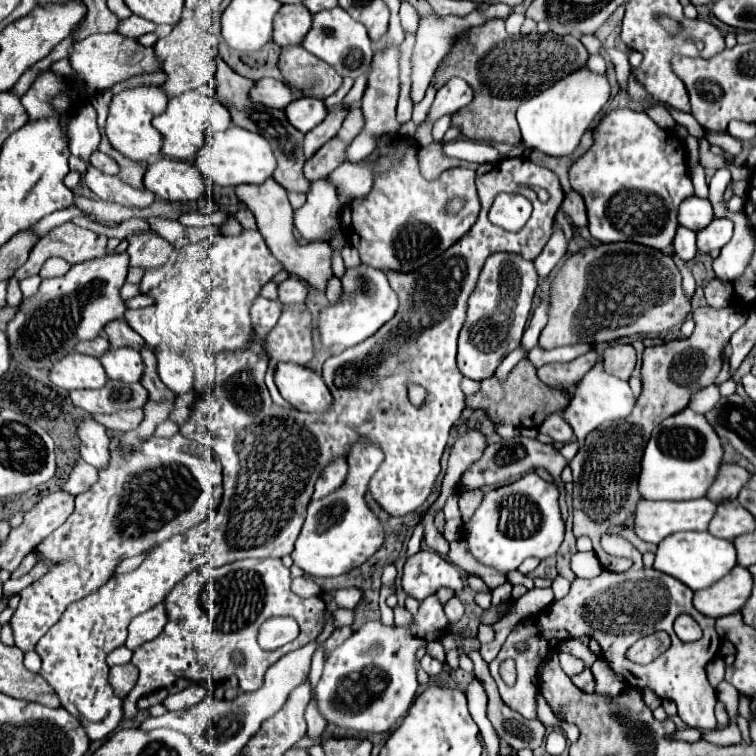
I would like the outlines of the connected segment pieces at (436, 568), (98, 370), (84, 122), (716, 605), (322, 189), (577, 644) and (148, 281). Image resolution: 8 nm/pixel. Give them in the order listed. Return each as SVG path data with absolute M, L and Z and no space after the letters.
M419 551L405 561L403 589L409 597L423 601L439 587L445 587L447 581L455 581L455 591L465 585L465 581L459 577L457 567L435 551Z
M69 353L59 359L49 369L49 379L53 385L73 391L73 389L99 389L107 383L105 369L97 357Z
M87 103L67 125L69 141L71 141L71 153L81 157L89 165L89 157L99 151L101 133L97 129L97 113L91 103Z
M735 565L729 571L729 575L725 575L711 587L695 591L693 605L699 613L707 617L717 619L723 615L731 615L731 613L737 613L743 607L743 603L749 599L751 587L753 587L753 581L749 571L745 567Z
M327 179L311 183L307 203L295 211L295 227L307 241L327 241L329 233L339 227L341 203L335 187Z
M569 641L569 643L561 643L559 645L559 651L565 651L565 653L569 653L569 655L573 655L573 657L577 657L577 659L581 659L583 663L585 663L585 669L591 669L591 665L595 663L595 655L589 651L589 647L587 647L587 643L585 641Z
M153 269L153 271L147 271L145 275L143 275L143 279L141 279L141 283L139 283L139 291L141 291L141 295L145 295L145 293L149 293L157 283L161 281L161 269Z

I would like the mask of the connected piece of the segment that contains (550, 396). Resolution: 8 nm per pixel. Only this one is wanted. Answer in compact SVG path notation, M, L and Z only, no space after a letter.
M529 359L519 361L515 369L509 373L509 379L505 383L499 383L495 377L489 377L481 381L479 393L467 397L467 407L485 409L493 421L501 419L515 427L539 427L547 415L561 413L563 407L567 407L567 403L569 403L567 393L545 387L545 383L537 379L535 367L529 363Z

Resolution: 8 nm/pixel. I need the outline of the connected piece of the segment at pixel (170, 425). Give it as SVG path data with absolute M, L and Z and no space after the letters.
M171 419L157 425L157 435L161 435L161 437L173 437L175 433L179 433L179 425L173 423Z

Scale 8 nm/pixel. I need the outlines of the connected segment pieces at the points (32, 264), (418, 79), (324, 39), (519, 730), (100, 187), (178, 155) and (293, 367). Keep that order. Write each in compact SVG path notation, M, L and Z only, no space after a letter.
M75 223L59 225L37 241L37 245L29 253L29 259L15 271L13 277L21 281L31 275L37 275L41 265L49 257L61 257L69 263L81 263L93 257L101 257L107 253L105 245L107 245L105 235L97 235Z
M497 3L497 5L487 7L485 11L473 11L467 17L453 17L453 15L439 17L439 19L437 17L423 17L421 23L419 23L419 29L417 29L415 47L413 47L413 55L411 55L411 101L419 103L425 97L425 91L431 83L431 77L433 77L439 61L449 53L449 47L457 39L459 33L463 33L469 27L483 25L489 19L507 19L511 13L513 13L513 9L509 5Z
M333 7L313 15L313 27L301 41L305 49L309 49L315 57L329 63L341 77L357 79L359 75L367 73L373 59L373 43L361 23L357 23L345 9Z
M471 651L467 657L473 661L475 677L481 681L481 685L485 687L485 693L489 697L487 715L489 715L499 739L505 739L515 751L537 749L545 739L543 723L537 719L525 719L523 715L517 715L509 707L505 707L505 703L501 703L501 699L499 699L497 685L495 685L493 677L489 675L489 667L481 659L479 651Z
M89 165L87 173L83 175L83 181L103 201L115 201L115 203L129 205L129 207L149 207L149 203L153 203L153 199L155 199L155 195L151 191L135 189L135 187L123 183L119 177L109 177L109 175L101 173L93 165Z
M187 91L179 97L171 97L167 109L161 115L157 115L151 123L163 135L163 145L161 145L163 155L181 161L191 161L193 155L205 143L205 129L225 131L231 125L231 115L217 99L203 97L197 91Z
M277 363L275 385L281 397L299 411L321 413L331 407L331 393L323 377L303 365Z

